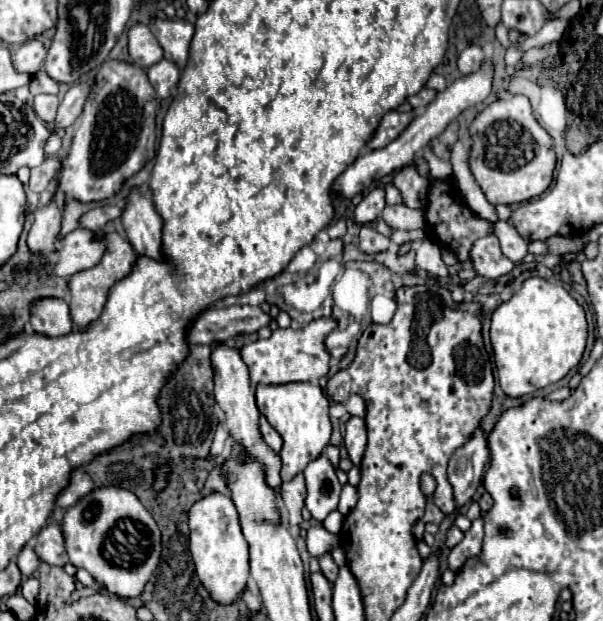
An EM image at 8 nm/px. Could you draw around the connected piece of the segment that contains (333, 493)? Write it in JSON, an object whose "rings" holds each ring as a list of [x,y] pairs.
{"rings":[[[320,455],[318,459],[308,463],[308,467],[304,469],[304,477],[308,489],[306,509],[316,521],[324,521],[326,515],[338,507],[340,499],[342,485],[338,483],[336,471],[332,463],[324,455]]]}

